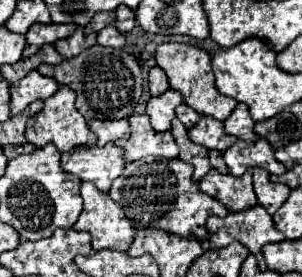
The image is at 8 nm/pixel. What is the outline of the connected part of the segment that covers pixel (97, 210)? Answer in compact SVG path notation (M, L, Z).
M91 183L81 185L81 197L85 205L73 229L91 235L93 251L127 251L133 241L133 225L123 215L123 209L109 197L109 193L97 191Z

